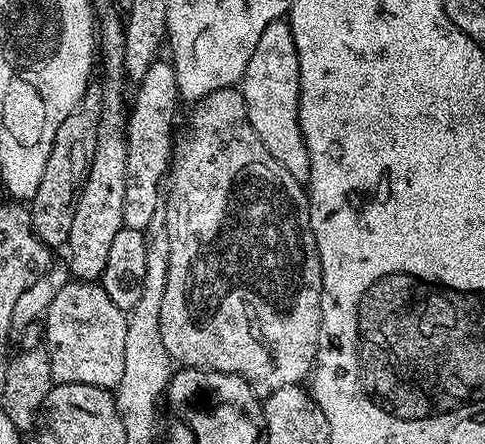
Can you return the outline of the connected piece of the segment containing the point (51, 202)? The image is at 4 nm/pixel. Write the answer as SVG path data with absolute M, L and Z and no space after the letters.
M87 87L82 100L60 121L56 138L52 141L52 153L48 153L48 165L44 165L44 177L40 177L40 189L28 200L30 224L40 241L51 249L66 247L68 233L72 233L72 217L76 217L78 194L86 183L86 174L96 153L96 133L100 129L102 88Z

